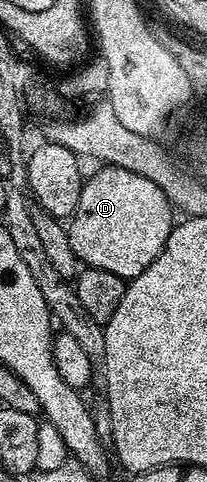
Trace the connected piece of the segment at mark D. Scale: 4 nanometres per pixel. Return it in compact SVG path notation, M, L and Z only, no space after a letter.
M111 164L101 165L99 169L93 178L92 175L85 177L82 196L78 196L78 208L67 223L70 244L85 267L102 268L106 272L114 272L114 276L131 280L138 277L162 252L174 225L174 207L162 188L146 180L146 176L138 176Z

